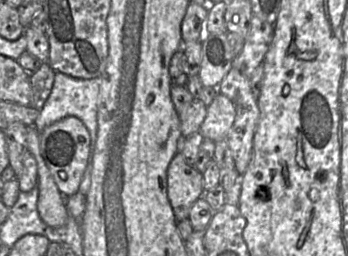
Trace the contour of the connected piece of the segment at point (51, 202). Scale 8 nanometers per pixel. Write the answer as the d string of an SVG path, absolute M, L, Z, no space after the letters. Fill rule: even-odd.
M35 159L37 163L37 187L39 190L37 209L41 219L51 227L63 226L69 212L65 197L54 182L44 159Z

